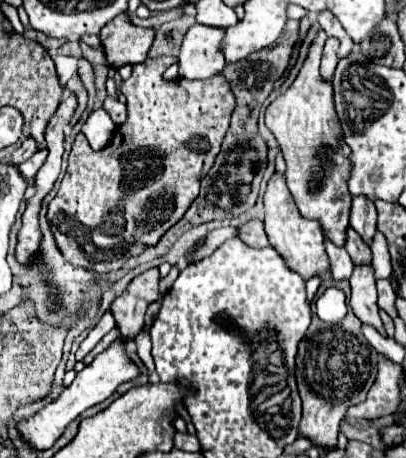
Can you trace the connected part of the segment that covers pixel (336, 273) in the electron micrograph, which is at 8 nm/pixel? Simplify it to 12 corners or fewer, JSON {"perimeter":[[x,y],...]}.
{"perimeter":[[335,245],[325,247],[331,259],[331,277],[349,279],[353,273],[349,253]]}

